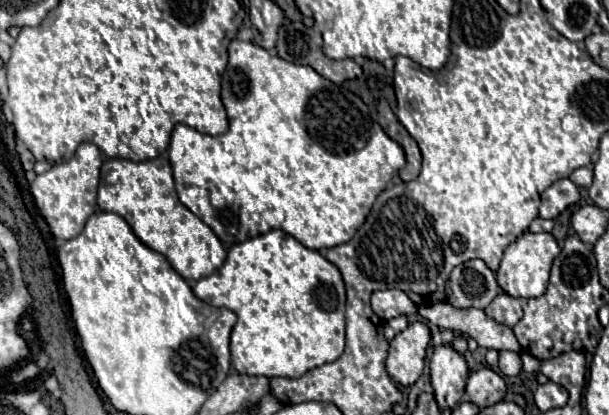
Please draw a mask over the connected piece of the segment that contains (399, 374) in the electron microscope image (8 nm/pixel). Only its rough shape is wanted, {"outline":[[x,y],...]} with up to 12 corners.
{"outline":[[411,322],[389,342],[385,370],[393,382],[419,380],[429,340]]}

